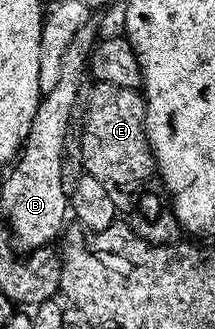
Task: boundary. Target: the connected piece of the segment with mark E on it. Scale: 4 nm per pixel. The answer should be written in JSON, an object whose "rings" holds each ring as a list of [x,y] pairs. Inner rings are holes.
{"rings":[[[96,82],[93,87],[88,111],[84,114],[84,131],[78,135],[84,173],[94,176],[94,180],[106,187],[117,211],[128,212],[137,205],[137,192],[145,189],[144,181],[151,174],[153,177],[156,170],[148,139],[148,103],[140,90],[118,88],[105,82]]]}

